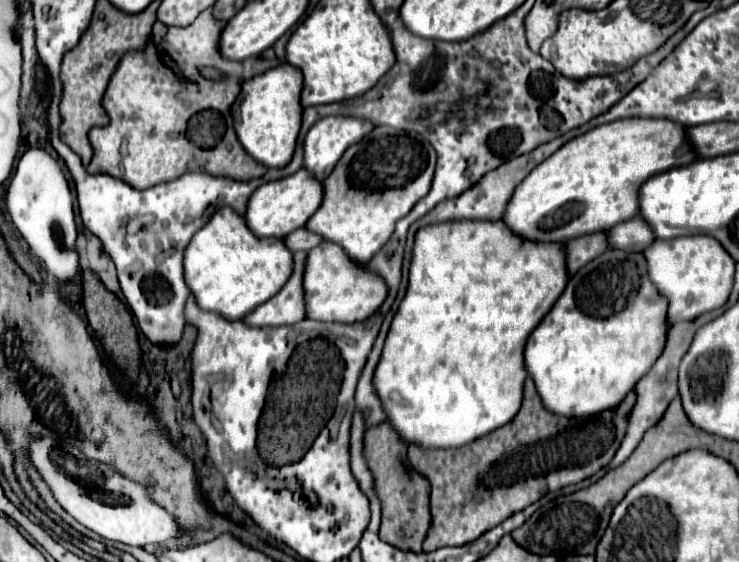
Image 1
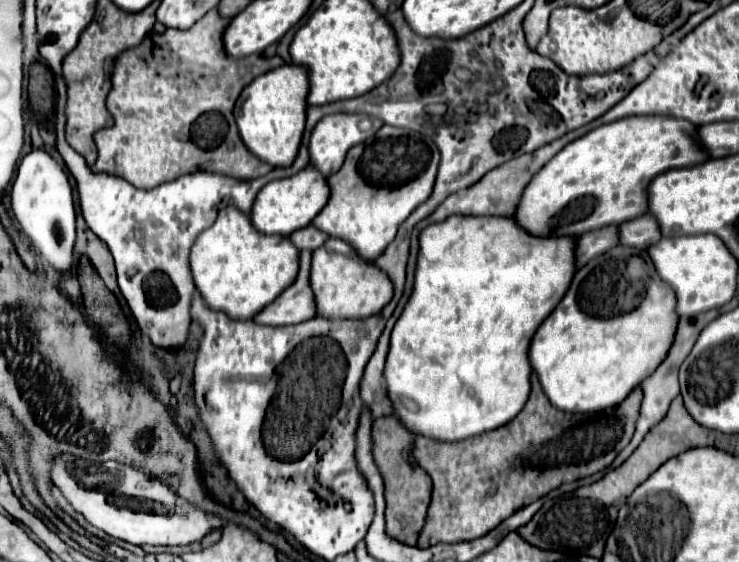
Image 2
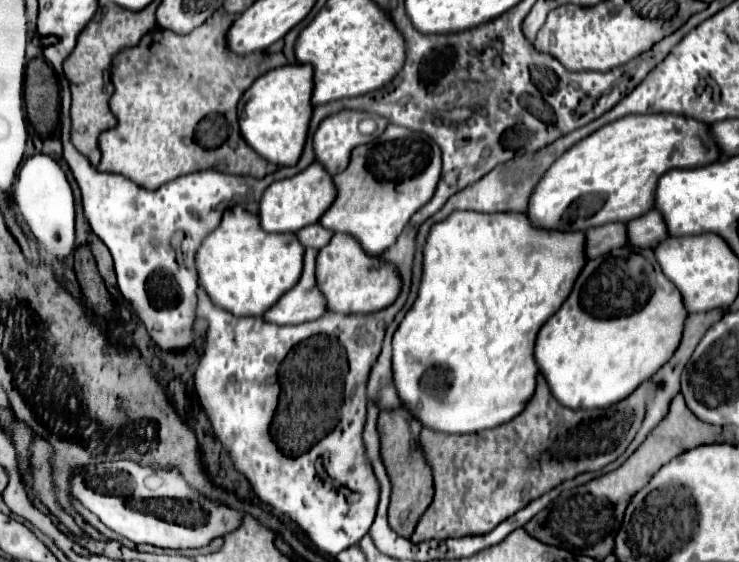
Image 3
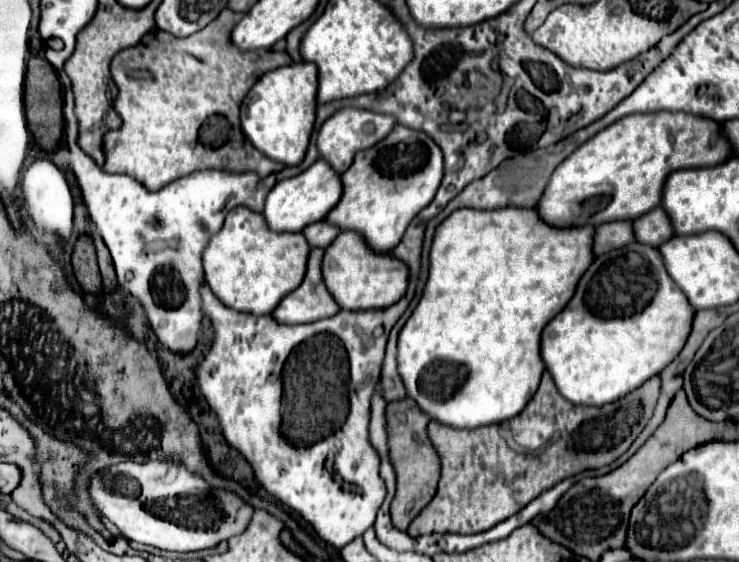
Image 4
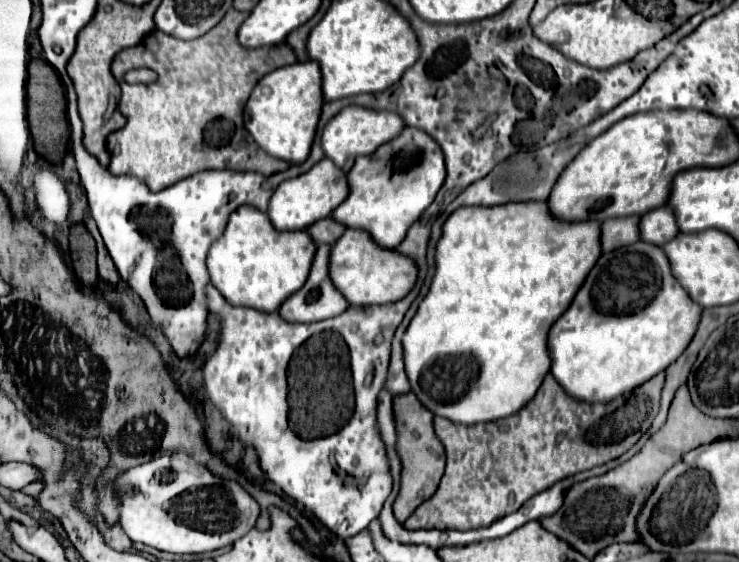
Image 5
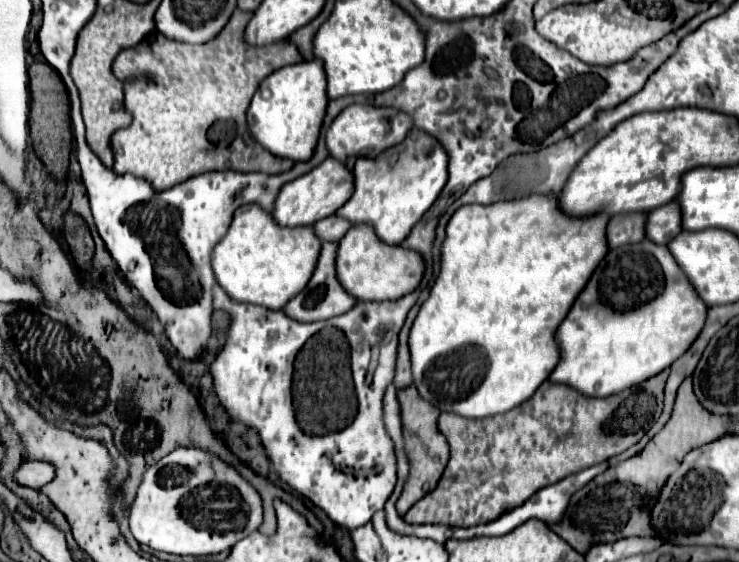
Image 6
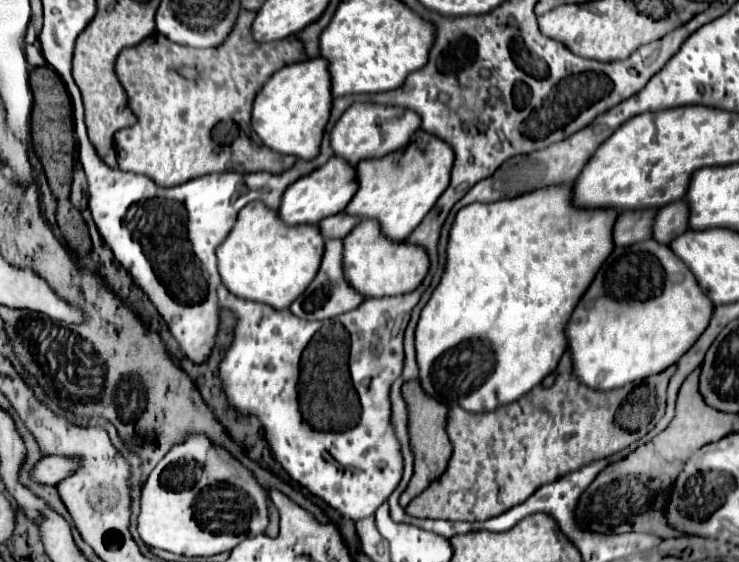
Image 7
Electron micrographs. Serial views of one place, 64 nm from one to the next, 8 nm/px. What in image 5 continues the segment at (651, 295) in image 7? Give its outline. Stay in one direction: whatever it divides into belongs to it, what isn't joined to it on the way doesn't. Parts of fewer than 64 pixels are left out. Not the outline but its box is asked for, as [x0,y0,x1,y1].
[548,240,700,402]

